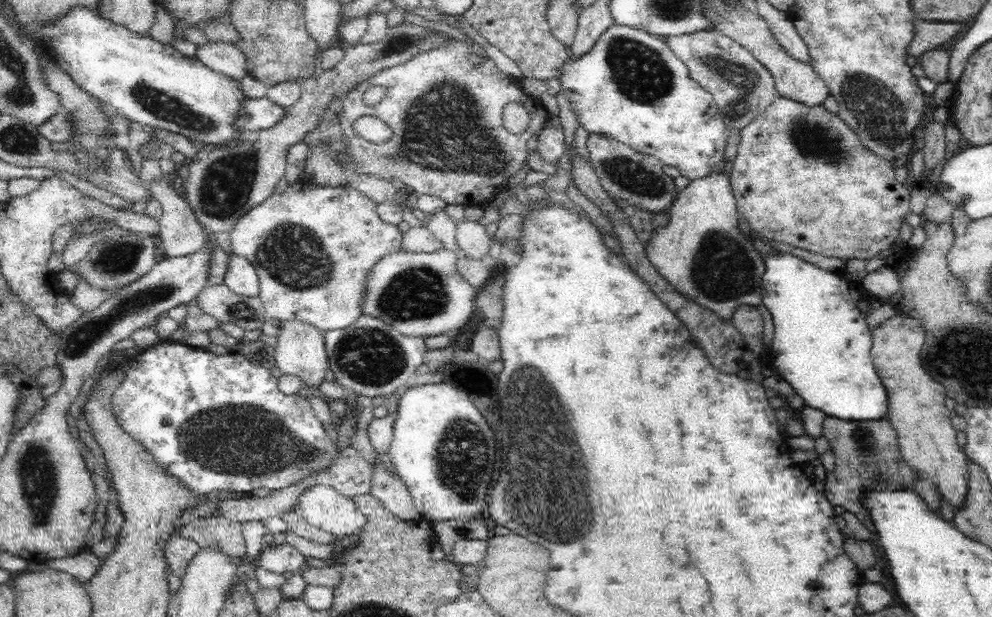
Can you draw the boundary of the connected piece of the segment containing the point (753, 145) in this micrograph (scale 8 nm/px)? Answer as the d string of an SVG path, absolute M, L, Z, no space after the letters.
M779 96L771 105L768 105L762 115L754 117L752 122L749 122L741 130L738 152L736 152L733 164L730 164L727 169L729 171L729 185L733 197L736 199L737 213L750 224L753 232L758 232L764 239L792 244L796 248L804 248L814 254L841 259L861 258L867 261L878 255L881 250L892 248L893 242L900 234L900 227L904 224L904 215L910 211L910 190L896 180L894 166L894 162L884 161L867 150L856 137L856 133L845 124L839 115L827 111L823 104L806 106L801 102Z

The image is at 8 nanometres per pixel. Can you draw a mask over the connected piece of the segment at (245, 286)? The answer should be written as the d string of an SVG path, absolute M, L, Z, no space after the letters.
M236 254L228 255L228 270L224 274L224 284L234 294L255 297L259 294L259 280L254 267L246 258Z

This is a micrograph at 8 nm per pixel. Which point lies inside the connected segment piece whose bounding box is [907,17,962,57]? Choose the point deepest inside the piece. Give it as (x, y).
(929, 35)

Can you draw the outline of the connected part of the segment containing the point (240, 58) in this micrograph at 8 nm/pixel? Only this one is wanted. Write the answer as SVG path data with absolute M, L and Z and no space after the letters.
M209 42L207 45L197 47L195 59L210 70L224 75L232 81L239 82L249 75L246 56L232 44Z

